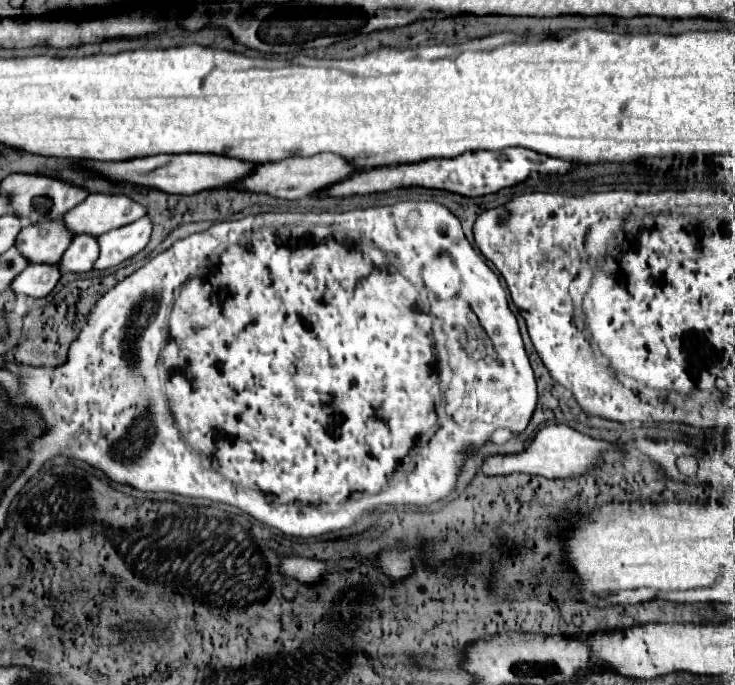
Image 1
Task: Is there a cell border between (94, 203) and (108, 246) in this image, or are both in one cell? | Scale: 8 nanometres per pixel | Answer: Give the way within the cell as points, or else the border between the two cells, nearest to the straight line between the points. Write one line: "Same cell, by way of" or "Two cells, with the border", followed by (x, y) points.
Two cells, with the border (97, 238), (115, 228), (122, 228), (127, 226), (127, 224), (132, 224), (146, 215)

